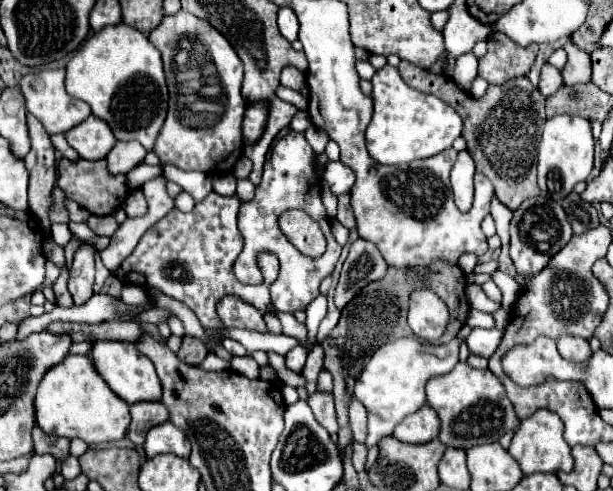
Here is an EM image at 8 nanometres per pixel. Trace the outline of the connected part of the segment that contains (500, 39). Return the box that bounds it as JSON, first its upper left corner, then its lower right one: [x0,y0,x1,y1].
[478,32,538,84]

